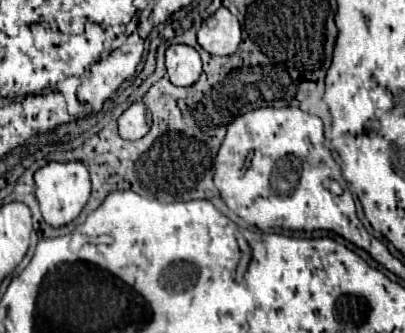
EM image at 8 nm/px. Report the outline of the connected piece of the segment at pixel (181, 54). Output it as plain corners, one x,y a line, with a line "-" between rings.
176,44
166,50
166,68
172,84
192,86
202,72
202,60
192,46

